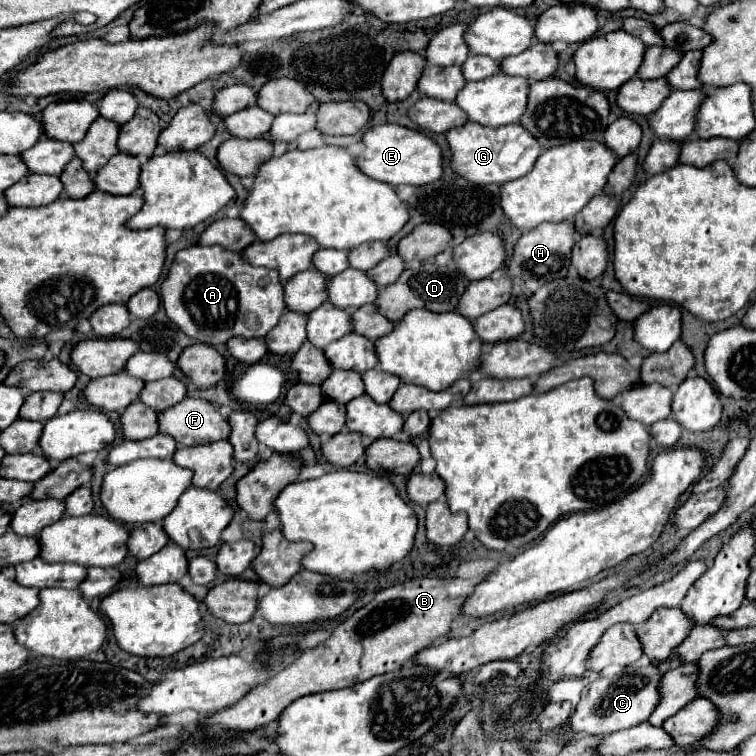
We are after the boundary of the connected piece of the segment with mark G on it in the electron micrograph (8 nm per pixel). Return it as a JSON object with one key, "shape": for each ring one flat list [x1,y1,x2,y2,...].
{"shape":[[469,121,449,131,447,143,453,153,451,157,453,169,475,185,491,185,491,183,503,185,507,181,519,179,533,169,537,157,541,155,541,145,537,143,537,139,519,123,493,129]]}

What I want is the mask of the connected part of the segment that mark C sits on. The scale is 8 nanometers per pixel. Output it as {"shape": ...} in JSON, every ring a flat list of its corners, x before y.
{"shape":[[657,665,639,667,631,673,621,673,607,679,595,679,589,683,583,693,581,701,571,717,571,731,585,733,585,735,607,735,621,729,631,729,649,719,659,695,655,695,655,683,659,681]]}

